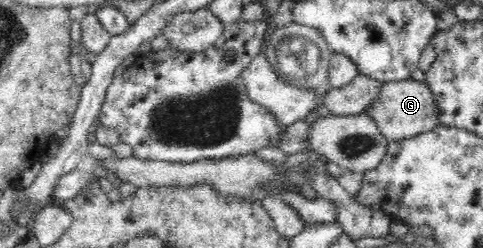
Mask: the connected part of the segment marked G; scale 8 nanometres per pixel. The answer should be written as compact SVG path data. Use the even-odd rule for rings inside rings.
M414 79L380 82L380 92L378 96L368 104L368 108L363 111L370 116L384 138L390 141L404 140L421 134L430 132L438 126L438 107L434 103L434 95L426 83L420 83Z

